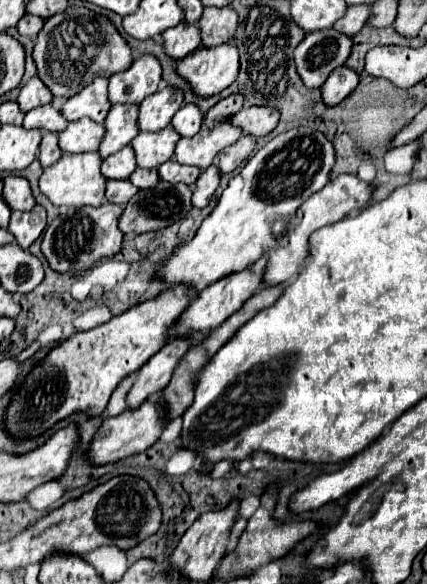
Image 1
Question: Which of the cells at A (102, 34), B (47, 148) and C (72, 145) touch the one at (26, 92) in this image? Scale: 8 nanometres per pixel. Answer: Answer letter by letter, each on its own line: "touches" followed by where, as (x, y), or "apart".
A: touches (44, 83)
B: apart
C: apart

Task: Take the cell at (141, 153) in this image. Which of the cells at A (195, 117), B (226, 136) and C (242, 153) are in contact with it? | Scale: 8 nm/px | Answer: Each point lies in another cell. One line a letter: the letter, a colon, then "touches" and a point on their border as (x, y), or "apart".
A: touches (175, 131)
B: touches (175, 147)
C: apart

